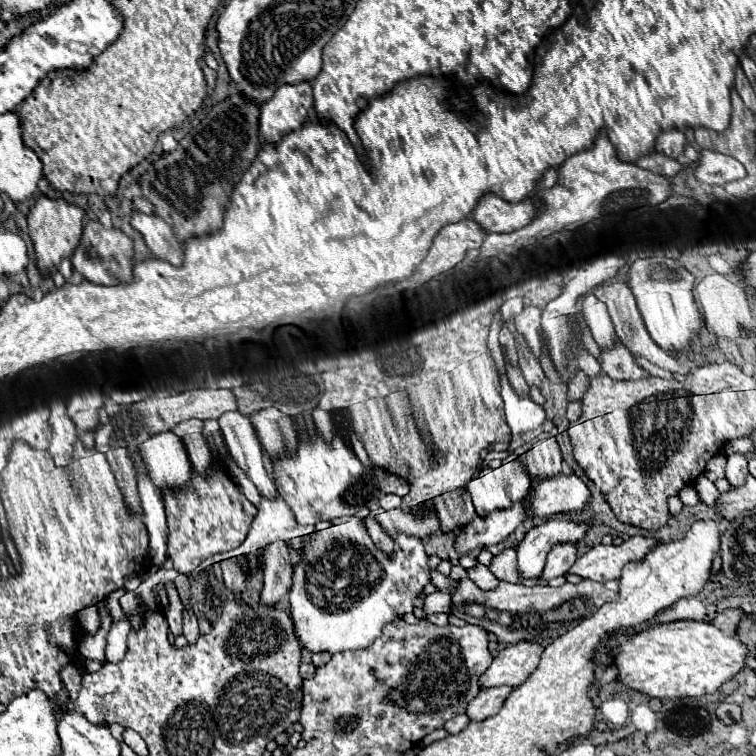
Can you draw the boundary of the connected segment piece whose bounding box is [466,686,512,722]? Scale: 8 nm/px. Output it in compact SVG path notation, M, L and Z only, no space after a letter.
M494 686L494 688L480 690L480 694L468 704L466 714L470 716L470 720L476 720L476 722L488 716L494 716L510 692L512 692L510 686Z

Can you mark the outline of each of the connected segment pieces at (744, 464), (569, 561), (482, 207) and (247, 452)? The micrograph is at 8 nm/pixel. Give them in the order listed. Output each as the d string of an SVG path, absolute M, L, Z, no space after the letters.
M730 454L726 466L726 478L732 486L740 486L748 476L748 458L744 454Z
M572 544L554 546L554 550L550 550L550 554L548 554L548 562L546 562L540 578L542 580L552 580L552 578L564 576L572 568L576 558L578 558L576 546L572 546Z
M484 194L478 200L478 206L474 208L470 218L476 220L482 232L508 234L526 226L536 216L536 212L538 212L538 206L530 198L518 204L510 204L498 198L496 194Z
M224 412L218 418L222 436L226 440L228 452L232 460L244 470L244 474L256 484L260 490L260 496L264 498L276 498L276 486L272 478L266 474L262 458L262 446L254 434L254 428L250 424L248 416L242 416L240 412Z

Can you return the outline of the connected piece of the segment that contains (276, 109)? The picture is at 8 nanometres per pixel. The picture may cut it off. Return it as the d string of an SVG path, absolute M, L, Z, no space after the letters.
M312 82L280 86L260 108L260 142L278 142L286 132L298 130L312 104Z

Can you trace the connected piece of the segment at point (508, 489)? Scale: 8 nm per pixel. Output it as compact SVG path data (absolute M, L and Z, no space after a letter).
M520 458L516 460L510 460L510 462L504 462L500 468L496 470L482 470L476 478L472 478L468 482L468 492L472 494L472 502L474 502L474 508L476 508L476 514L488 514L492 510L502 510L502 508L510 508L512 504L520 502L522 498L525 498L530 489L530 476L528 476L528 470L526 466L522 464Z

